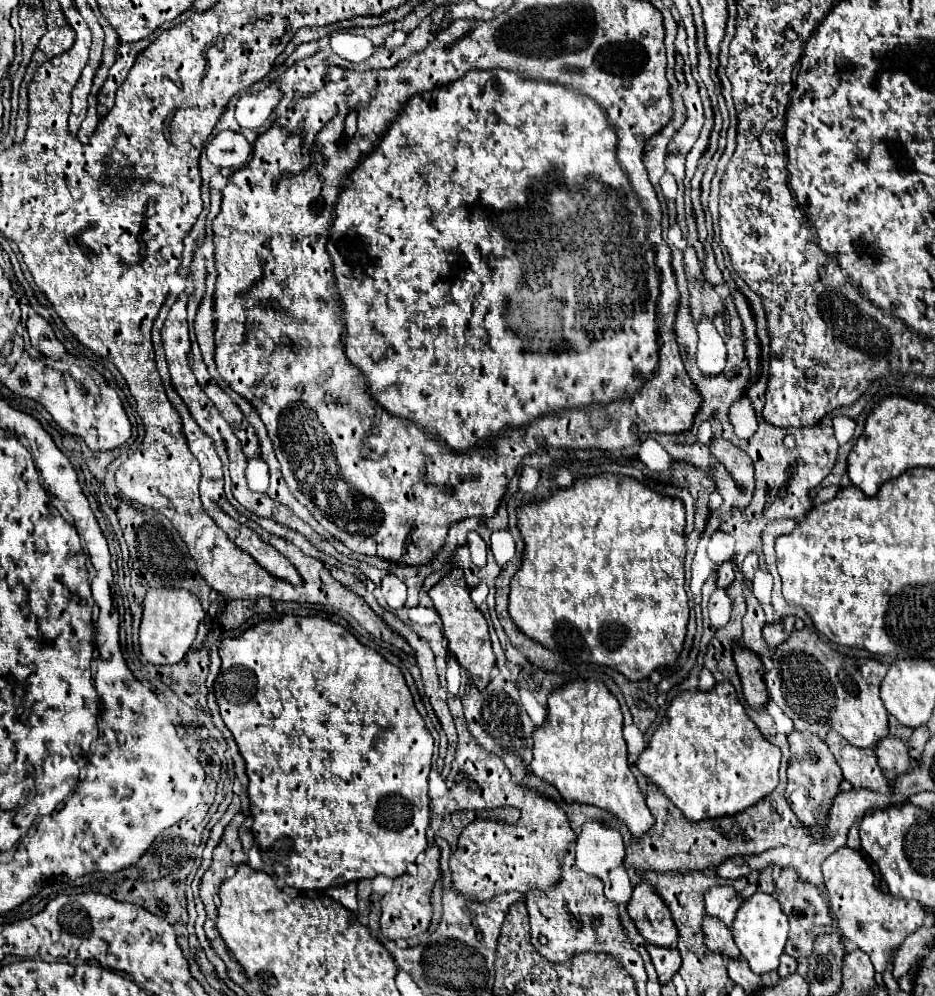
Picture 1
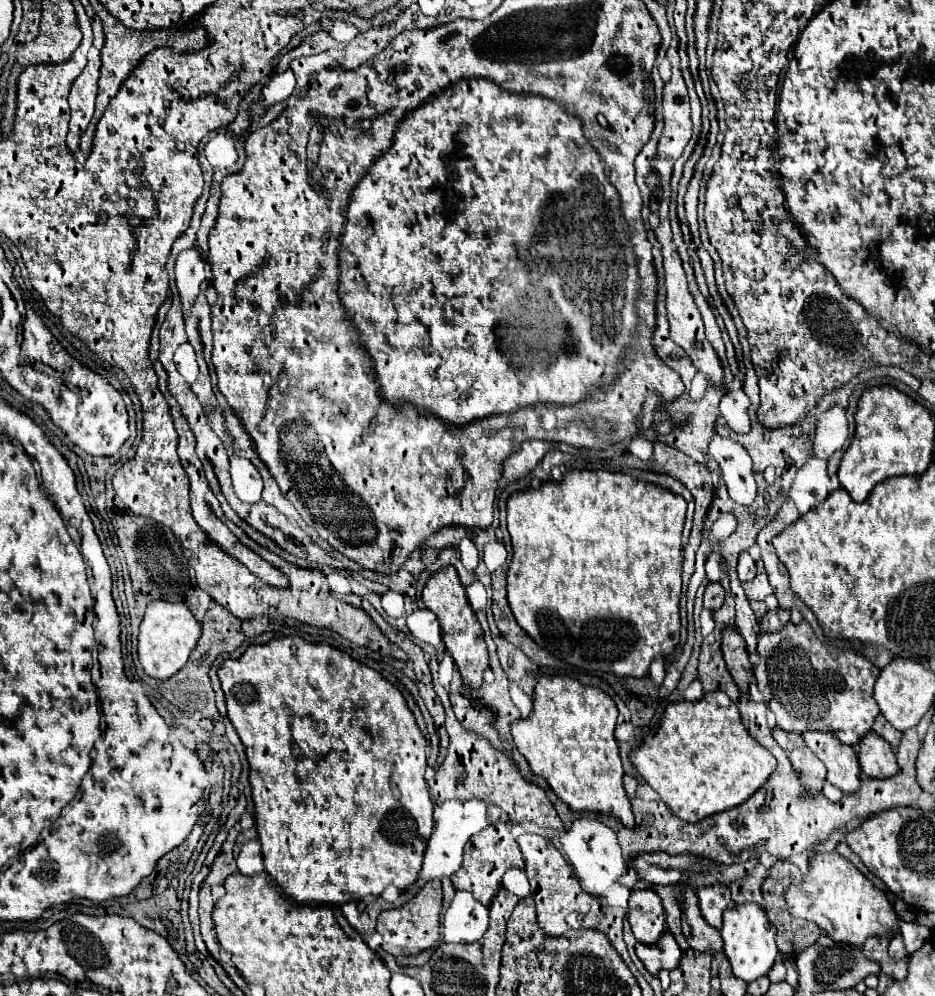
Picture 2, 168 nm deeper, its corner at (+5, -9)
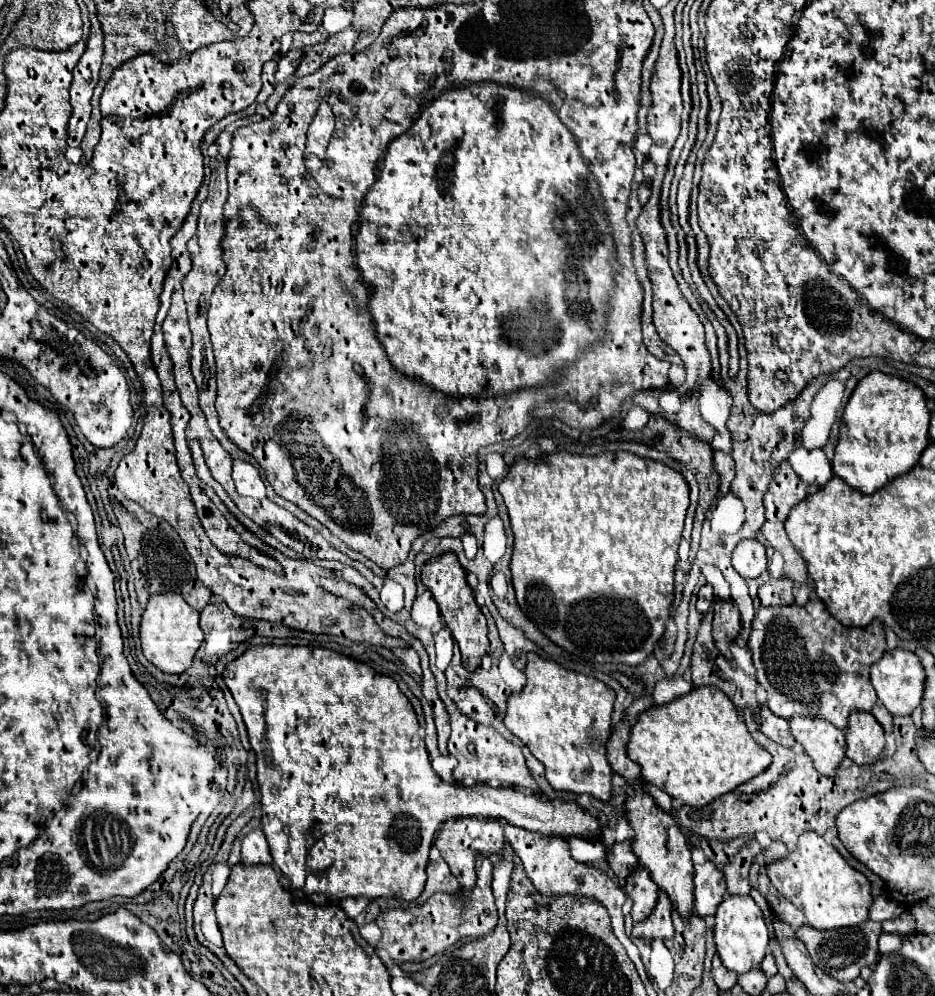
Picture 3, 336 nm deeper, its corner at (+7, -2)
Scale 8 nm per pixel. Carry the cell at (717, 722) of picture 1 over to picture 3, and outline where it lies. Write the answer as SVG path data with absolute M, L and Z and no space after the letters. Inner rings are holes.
M708 685L696 687L684 697L676 697L666 705L654 705L646 709L630 731L626 753L642 767L642 775L648 783L690 807L704 807L720 795L734 791L738 785L760 775L772 763L772 755L750 737L746 723L740 719L734 703L720 689Z

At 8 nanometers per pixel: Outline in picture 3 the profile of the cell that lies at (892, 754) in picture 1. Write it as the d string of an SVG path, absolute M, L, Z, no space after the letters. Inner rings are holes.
M852 711L846 727L846 757L858 765L872 765L884 749L884 731L872 713Z

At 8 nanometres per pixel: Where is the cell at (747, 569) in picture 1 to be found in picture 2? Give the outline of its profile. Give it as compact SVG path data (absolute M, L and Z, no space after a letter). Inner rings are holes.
M742 552L738 558L738 578L740 582L748 582L756 576L756 564L748 552Z

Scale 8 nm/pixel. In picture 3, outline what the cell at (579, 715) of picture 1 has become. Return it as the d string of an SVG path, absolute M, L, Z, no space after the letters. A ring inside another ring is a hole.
M528 653L528 663L524 669L526 685L520 693L508 697L508 709L504 715L504 725L530 749L530 753L544 765L548 783L558 791L572 793L588 793L600 801L610 799L610 779L612 767L606 761L606 741L612 733L612 707L614 707L614 691L602 681L568 671L556 661L542 659L536 653Z

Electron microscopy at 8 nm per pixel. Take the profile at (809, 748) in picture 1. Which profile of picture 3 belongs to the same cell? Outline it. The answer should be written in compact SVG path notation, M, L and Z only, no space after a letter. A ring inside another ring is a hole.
M762 707L762 711L760 711L760 731L768 739L772 739L772 741L776 741L776 743L780 743L784 747L794 745L794 739L792 739L790 729L788 729L788 721L774 715L768 707Z

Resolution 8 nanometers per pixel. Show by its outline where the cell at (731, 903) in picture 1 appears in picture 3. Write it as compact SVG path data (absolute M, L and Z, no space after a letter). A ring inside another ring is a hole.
M712 861L696 865L694 869L694 911L700 917L714 915L726 895L724 873Z

